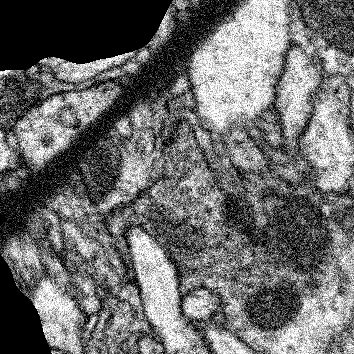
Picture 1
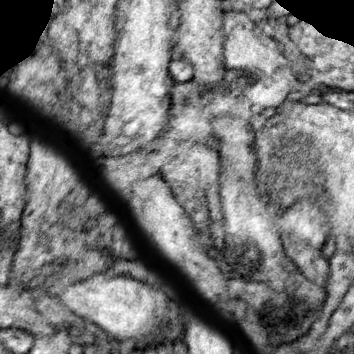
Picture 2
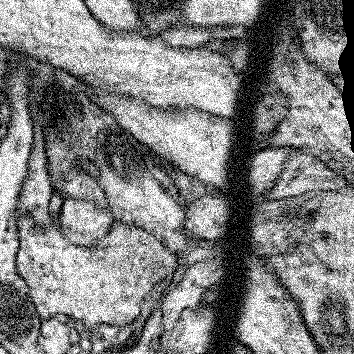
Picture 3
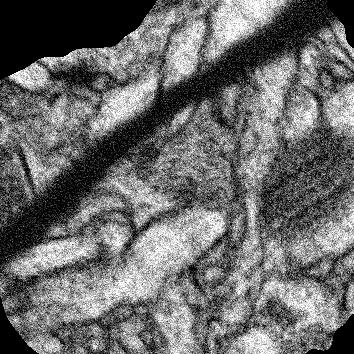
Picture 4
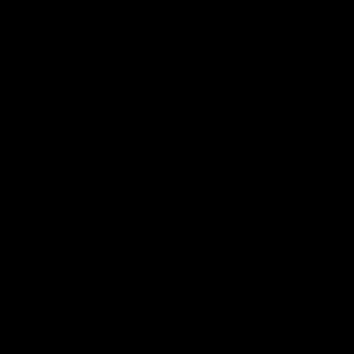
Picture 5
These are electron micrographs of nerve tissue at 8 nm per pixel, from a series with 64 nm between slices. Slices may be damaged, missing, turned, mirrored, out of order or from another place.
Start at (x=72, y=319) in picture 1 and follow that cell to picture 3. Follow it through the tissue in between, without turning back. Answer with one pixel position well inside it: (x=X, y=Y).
(x=194, y=332)

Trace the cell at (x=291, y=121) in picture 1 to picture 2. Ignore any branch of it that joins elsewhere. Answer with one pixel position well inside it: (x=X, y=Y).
(x=209, y=347)

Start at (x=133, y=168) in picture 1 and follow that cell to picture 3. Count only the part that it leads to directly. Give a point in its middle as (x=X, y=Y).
(x=109, y=284)

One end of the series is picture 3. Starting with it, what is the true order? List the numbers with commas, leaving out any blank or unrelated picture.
3, 2, 4, 1

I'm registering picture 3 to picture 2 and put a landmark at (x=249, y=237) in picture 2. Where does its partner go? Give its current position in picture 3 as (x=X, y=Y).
(x=129, y=180)

